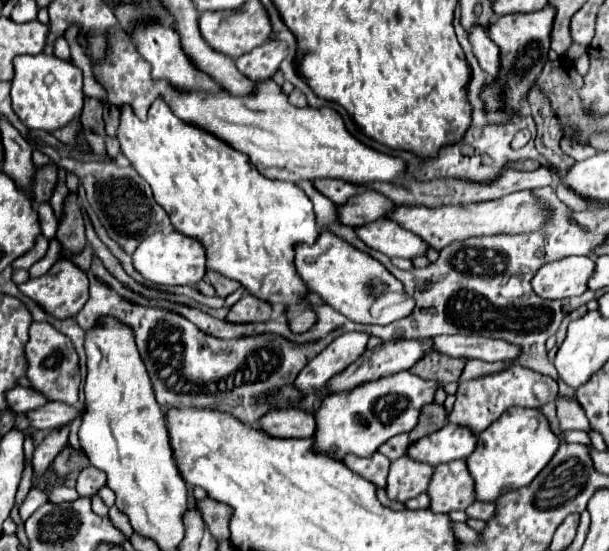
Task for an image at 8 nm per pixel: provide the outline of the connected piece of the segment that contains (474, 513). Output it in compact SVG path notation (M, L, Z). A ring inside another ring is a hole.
M476 500L466 508L468 518L478 518L478 520L490 520L494 516L494 504L492 502L480 502Z

